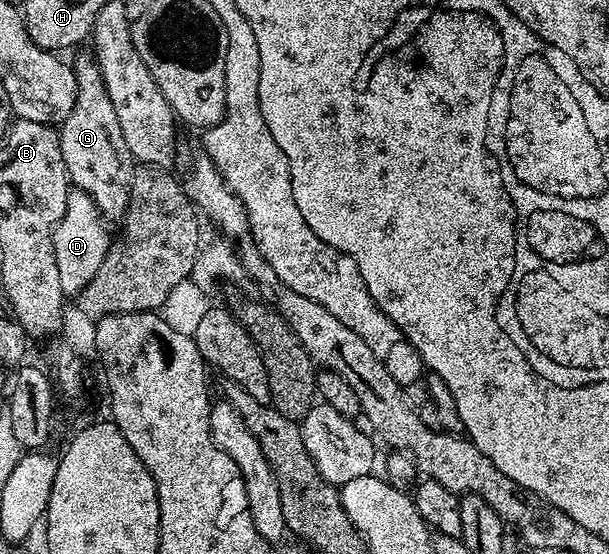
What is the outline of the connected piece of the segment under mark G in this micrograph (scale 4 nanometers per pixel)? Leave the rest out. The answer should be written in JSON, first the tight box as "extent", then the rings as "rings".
{"extent":[59,51,135,219],"rings":[[[86,51],[77,58],[72,58],[71,64],[77,84],[75,107],[71,107],[71,115],[67,115],[67,119],[59,125],[65,172],[69,174],[70,182],[95,203],[102,218],[121,219],[129,205],[131,175],[135,162],[127,147],[127,139],[123,139],[123,127],[119,127],[115,103],[111,103],[111,95],[107,95],[107,87],[103,83],[96,56]]]}

